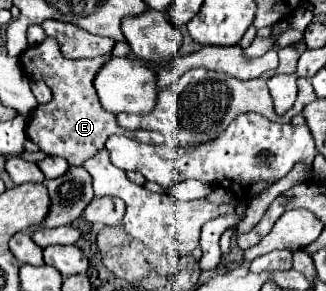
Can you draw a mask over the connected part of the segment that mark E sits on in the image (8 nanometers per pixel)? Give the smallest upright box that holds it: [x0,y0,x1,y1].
[22,37,164,165]

